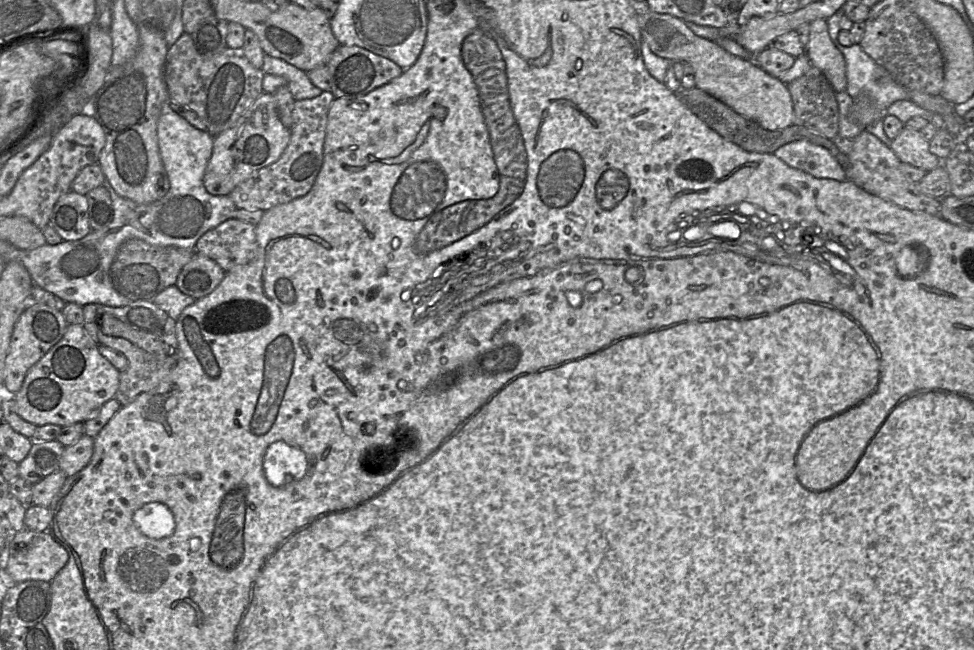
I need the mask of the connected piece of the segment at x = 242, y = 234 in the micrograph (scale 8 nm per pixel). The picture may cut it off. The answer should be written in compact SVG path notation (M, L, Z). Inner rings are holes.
M228 219L205 232L196 242L195 250L214 260L225 272L249 263L257 254L257 239L254 225L239 219Z

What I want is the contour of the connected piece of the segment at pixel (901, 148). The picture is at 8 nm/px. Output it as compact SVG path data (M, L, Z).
M904 126L899 135L891 141L890 148L901 162L929 172L942 164L931 153L929 142L918 130Z

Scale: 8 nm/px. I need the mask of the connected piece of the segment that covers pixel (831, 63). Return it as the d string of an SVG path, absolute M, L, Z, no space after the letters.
M816 19L809 24L809 28L806 55L812 66L824 74L836 93L845 91L846 61L830 38L827 21Z

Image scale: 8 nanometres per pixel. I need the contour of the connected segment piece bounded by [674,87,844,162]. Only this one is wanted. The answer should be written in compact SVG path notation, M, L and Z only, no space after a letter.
M682 87L678 91L674 91L674 94L712 130L747 152L773 154L788 143L798 140L808 140L815 145L826 148L833 156L837 156L841 162L844 157L833 141L805 127L792 124L782 130L766 130L758 123L736 113L732 108L699 88L686 89Z

